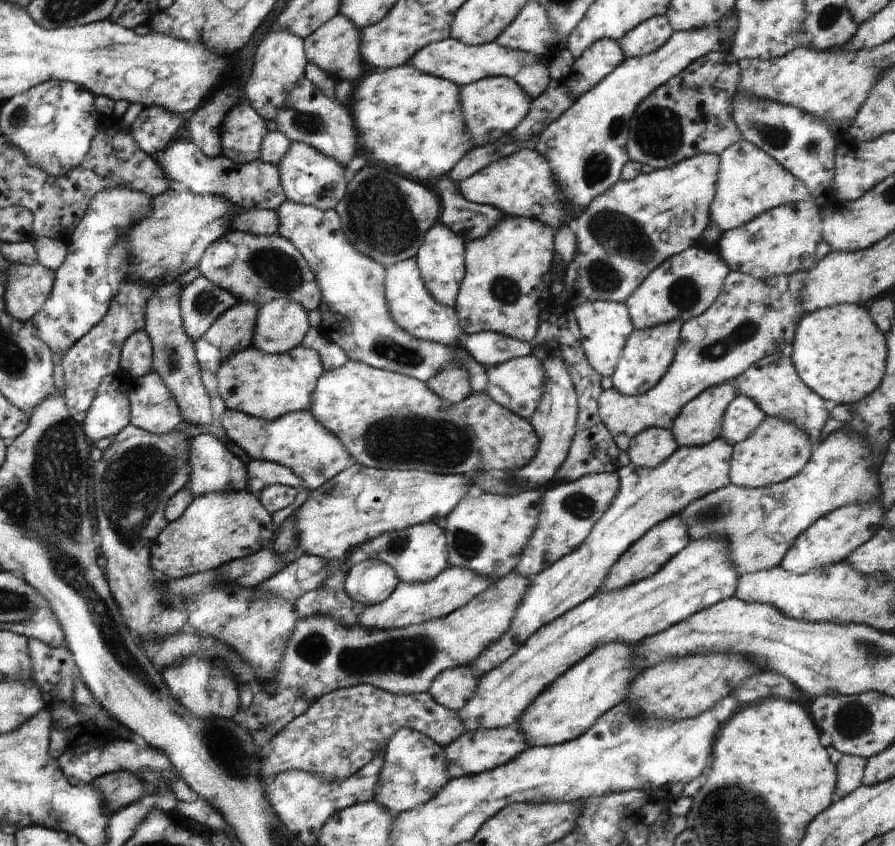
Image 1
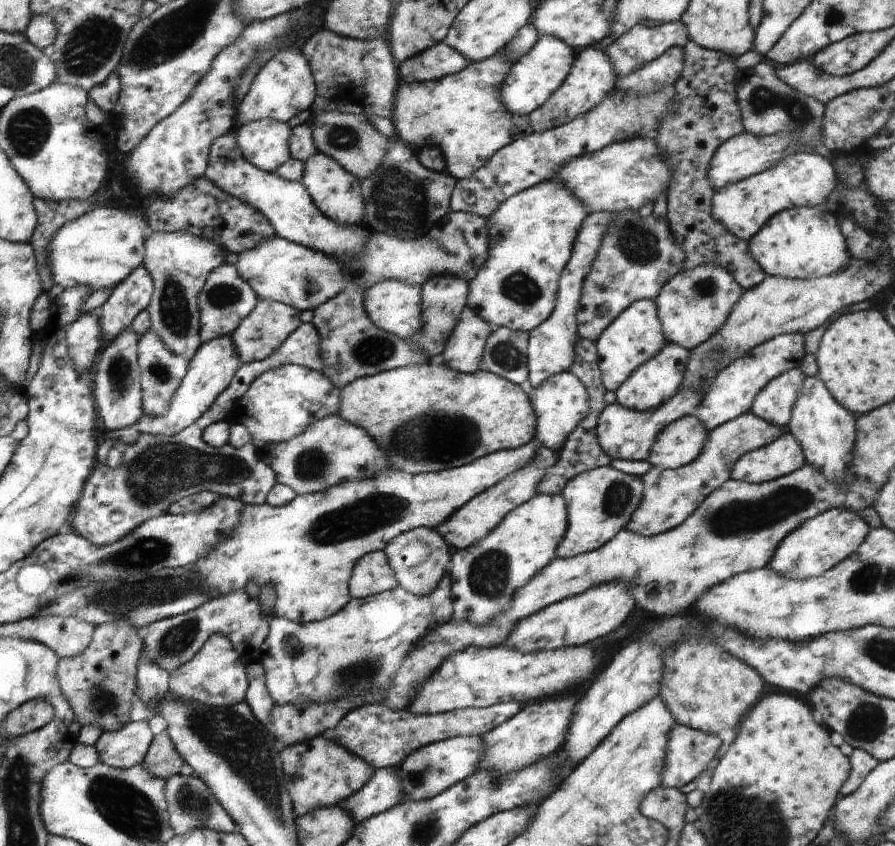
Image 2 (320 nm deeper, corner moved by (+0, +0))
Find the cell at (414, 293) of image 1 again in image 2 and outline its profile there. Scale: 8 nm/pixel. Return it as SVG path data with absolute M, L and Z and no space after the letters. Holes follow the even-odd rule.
M386 279L365 290L364 306L370 320L382 330L409 339L420 326L421 288L407 282Z

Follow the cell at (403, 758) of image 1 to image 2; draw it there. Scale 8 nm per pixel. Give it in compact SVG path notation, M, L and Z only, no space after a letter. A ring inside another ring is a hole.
M391 768L375 769L371 779L354 795L338 805L360 824L400 802L396 772Z

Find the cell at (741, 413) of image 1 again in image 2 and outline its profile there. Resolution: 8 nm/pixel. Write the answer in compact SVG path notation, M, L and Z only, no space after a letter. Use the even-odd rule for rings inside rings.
M796 367L772 379L756 395L751 411L772 424L786 428L794 403L803 391L805 378L801 367Z

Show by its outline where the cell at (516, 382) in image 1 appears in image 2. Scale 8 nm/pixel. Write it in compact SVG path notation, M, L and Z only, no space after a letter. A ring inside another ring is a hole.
M568 371L552 375L550 379L545 380L538 388L533 389L529 399L537 416L535 438L544 447L556 452L564 446L571 432L590 410L589 394L585 384Z

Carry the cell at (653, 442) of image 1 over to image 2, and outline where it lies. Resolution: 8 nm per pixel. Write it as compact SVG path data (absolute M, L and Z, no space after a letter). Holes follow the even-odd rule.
M694 415L683 416L656 435L647 461L667 469L690 464L703 451L709 432Z

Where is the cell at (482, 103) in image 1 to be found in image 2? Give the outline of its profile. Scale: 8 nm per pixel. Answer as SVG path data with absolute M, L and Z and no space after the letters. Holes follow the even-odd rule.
M550 35L540 36L536 44L511 66L501 90L506 108L520 116L529 115L542 107L569 75L575 57L572 47L563 40Z

